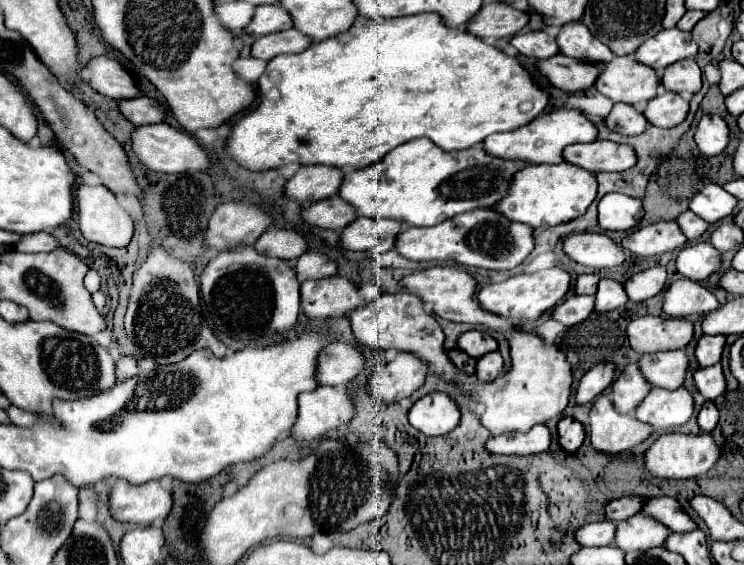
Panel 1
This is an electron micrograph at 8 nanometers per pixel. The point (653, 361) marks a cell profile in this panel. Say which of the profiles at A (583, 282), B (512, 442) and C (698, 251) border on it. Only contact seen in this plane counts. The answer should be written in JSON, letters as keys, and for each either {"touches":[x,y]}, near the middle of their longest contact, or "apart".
{"A":"apart","B":"apart","C":"apart"}

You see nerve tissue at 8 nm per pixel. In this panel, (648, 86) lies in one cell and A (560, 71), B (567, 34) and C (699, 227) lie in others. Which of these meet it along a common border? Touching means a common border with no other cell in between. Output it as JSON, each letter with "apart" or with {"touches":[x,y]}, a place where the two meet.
{"A":{"touches":[596,78]},"B":{"touches":[608,62]},"C":"apart"}

